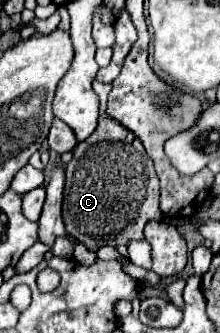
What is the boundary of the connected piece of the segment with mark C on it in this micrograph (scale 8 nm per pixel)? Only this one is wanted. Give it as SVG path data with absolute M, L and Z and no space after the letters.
M94 80L94 92L100 98L98 128L90 138L76 144L74 158L66 166L66 188L64 188L64 204L62 204L64 224L68 234L72 234L78 242L86 244L90 250L96 250L104 244L116 246L116 244L126 244L128 240L138 240L142 238L142 230L148 220L162 220L162 212L158 208L160 204L158 176L150 156L146 154L138 136L134 136L130 130L124 130L122 124L116 124L116 120L106 116L106 96L110 88L112 84L102 84Z

